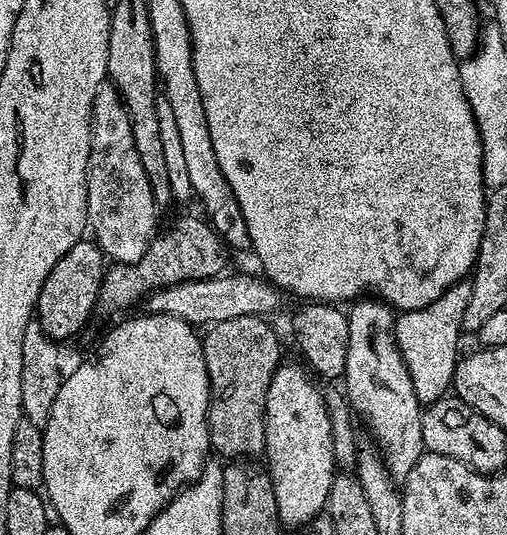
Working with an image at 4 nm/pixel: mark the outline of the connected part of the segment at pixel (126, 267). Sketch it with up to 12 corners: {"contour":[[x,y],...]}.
{"contour":[[185,215],[134,263],[106,266],[96,310],[113,315],[176,283],[213,279],[227,248]]}

